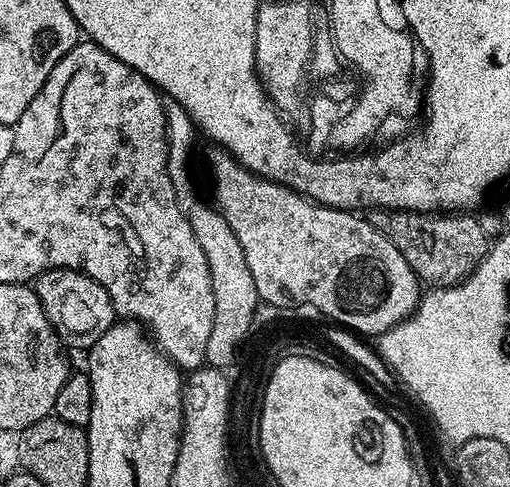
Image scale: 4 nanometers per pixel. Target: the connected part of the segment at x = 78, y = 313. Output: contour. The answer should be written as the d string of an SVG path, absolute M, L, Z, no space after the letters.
M47 269L36 278L34 288L42 303L42 311L46 311L46 319L51 323L52 330L69 350L91 349L117 320L106 287L102 287L79 269Z

